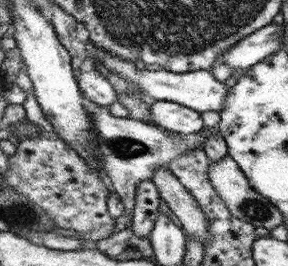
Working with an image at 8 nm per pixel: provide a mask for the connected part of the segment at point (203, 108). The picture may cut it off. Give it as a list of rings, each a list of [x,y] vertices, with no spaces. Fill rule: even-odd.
[[[89,40],[86,45],[89,53],[94,58],[98,58],[105,68],[126,78],[137,88],[140,88],[144,94],[147,94],[149,97],[152,96],[156,100],[176,102],[180,105],[191,107],[191,110],[196,110],[199,113],[207,112],[207,110],[219,112],[225,104],[225,97],[228,95],[230,88],[227,88],[227,85],[220,80],[217,80],[210,70],[197,70],[193,73],[176,73],[175,71],[157,69],[157,67],[140,70],[135,67],[135,63],[129,62],[105,49],[95,48]]]

